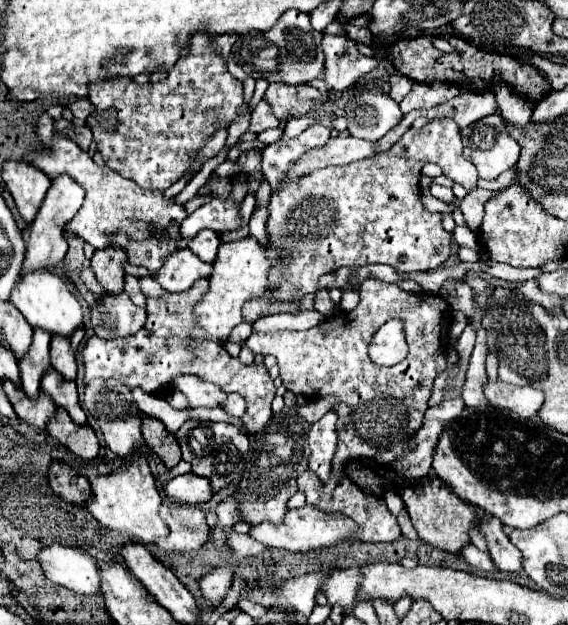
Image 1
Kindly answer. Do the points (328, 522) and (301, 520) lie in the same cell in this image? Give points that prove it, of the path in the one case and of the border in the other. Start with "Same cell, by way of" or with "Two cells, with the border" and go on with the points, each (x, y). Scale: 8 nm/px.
Same cell, by way of (317, 534)

